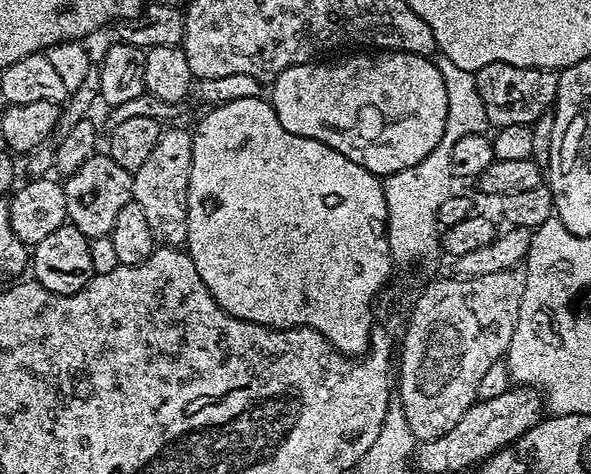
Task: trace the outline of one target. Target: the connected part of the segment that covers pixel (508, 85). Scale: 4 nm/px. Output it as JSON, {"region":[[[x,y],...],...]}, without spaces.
{"region":[[[490,62],[490,66],[482,66],[482,70],[474,73],[478,95],[482,97],[482,106],[486,106],[486,118],[493,129],[506,126],[531,126],[535,120],[542,118],[556,103],[558,76],[547,68],[527,68],[526,66],[510,66],[506,62]]]}

